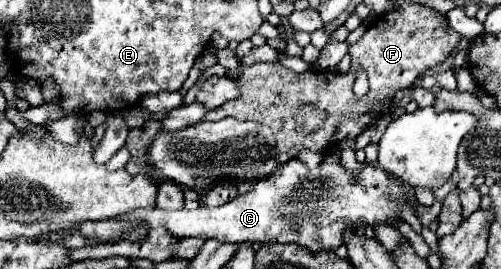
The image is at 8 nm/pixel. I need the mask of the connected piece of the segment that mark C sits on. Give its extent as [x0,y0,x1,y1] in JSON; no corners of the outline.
[79,159,411,253]

